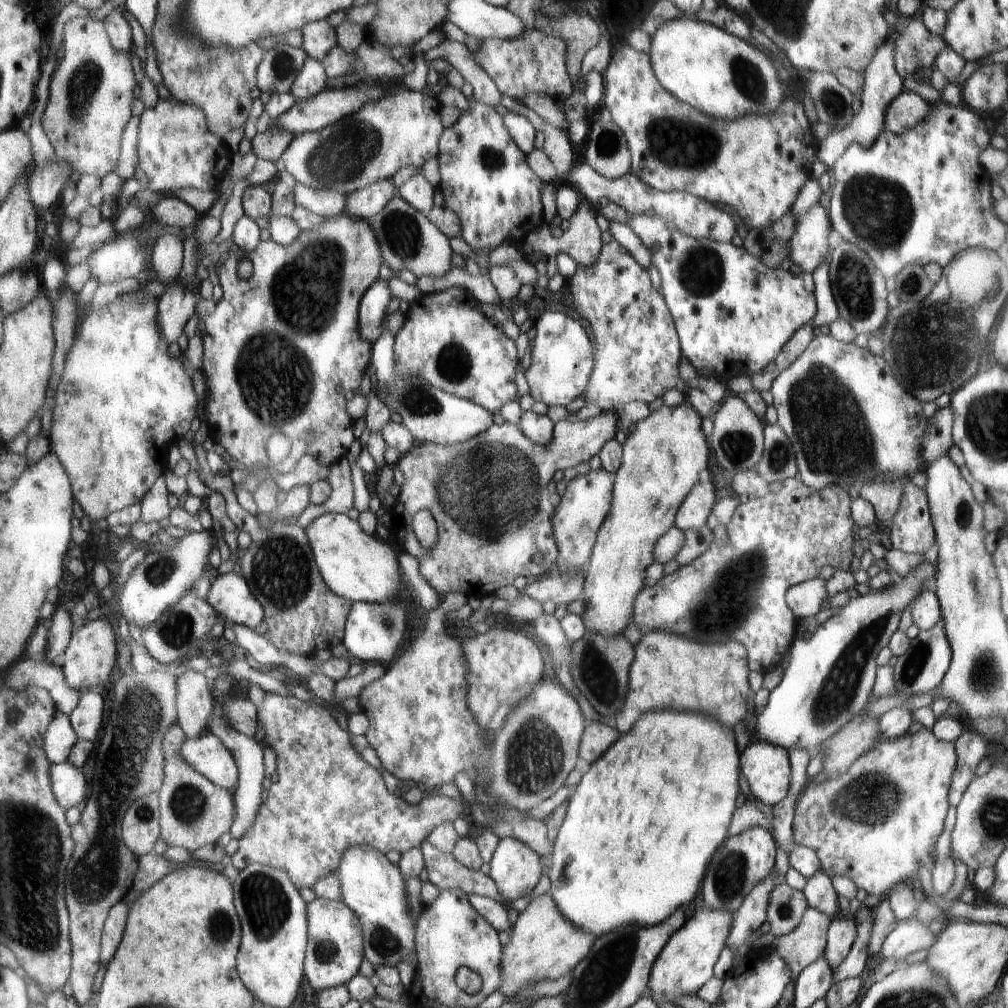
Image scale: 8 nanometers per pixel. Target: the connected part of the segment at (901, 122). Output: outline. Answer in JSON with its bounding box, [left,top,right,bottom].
[885,92,929,134]

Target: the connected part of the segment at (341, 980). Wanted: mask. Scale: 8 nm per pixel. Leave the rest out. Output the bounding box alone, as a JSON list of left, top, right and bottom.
[305,897,365,992]

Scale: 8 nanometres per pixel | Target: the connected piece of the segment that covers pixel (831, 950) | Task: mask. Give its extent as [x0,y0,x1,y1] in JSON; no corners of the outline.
[824,916,857,972]

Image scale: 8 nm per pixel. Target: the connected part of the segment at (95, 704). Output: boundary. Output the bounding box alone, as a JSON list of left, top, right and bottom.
[71,690,106,742]

